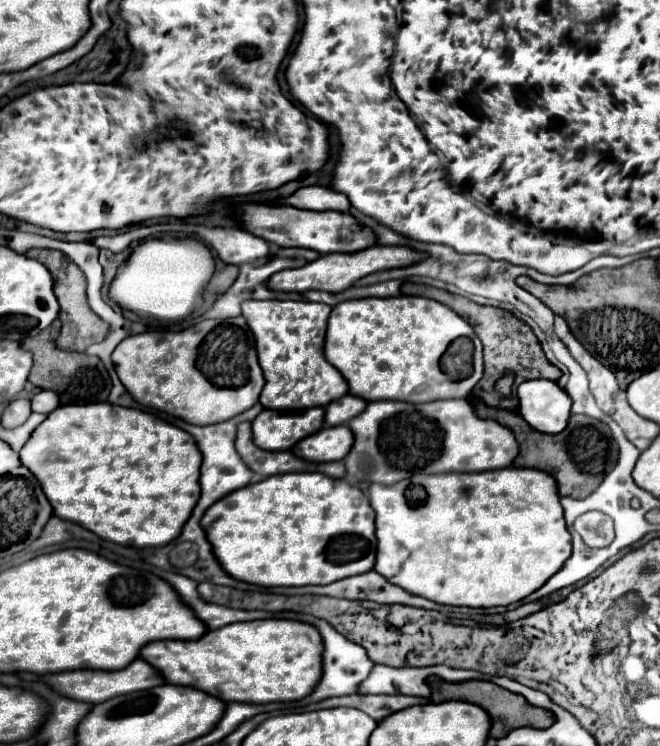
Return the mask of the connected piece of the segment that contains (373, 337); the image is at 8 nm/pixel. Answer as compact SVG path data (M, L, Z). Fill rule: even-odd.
M392 296L392 298L358 298L344 300L332 308L326 334L326 360L346 378L350 392L370 400L402 400L432 402L440 398L466 398L482 378L482 346L478 342L456 342L458 338L474 338L472 326L452 308L424 296Z

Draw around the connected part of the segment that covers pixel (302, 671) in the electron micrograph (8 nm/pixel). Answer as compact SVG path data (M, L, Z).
M268 618L252 622L234 622L218 630L208 630L198 640L156 640L140 650L140 658L148 658L152 666L164 670L168 684L194 686L204 690L224 702L292 702L300 700L314 692L316 684L322 678L322 636L312 624L286 620L286 618Z

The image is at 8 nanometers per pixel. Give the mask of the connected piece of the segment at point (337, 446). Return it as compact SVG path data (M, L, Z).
M328 426L320 432L300 440L292 452L310 462L332 462L342 460L354 444L354 434L348 426Z

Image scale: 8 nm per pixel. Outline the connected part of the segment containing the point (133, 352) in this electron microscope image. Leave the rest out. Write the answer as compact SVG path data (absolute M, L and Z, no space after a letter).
M242 316L202 320L182 332L128 336L112 352L112 362L126 390L142 406L206 426L230 420L258 402L264 376L254 344L254 334Z

